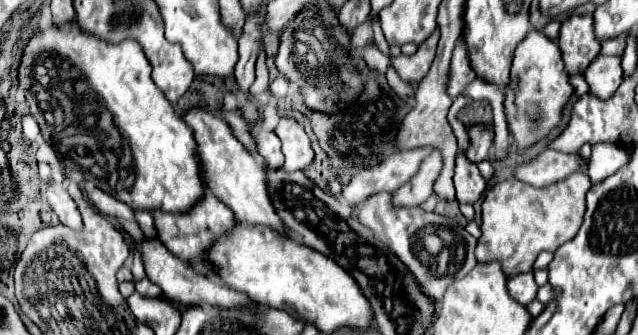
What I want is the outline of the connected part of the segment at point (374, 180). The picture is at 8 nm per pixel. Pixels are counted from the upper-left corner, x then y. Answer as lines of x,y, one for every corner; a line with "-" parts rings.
428,149
400,151
396,155
390,155
384,163
354,175
343,191
344,198
352,207
356,207
374,193
380,191
394,193
412,175
416,175
416,167
420,167
420,159
424,159
424,151

